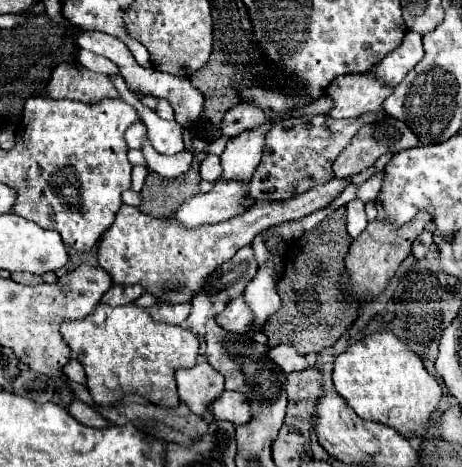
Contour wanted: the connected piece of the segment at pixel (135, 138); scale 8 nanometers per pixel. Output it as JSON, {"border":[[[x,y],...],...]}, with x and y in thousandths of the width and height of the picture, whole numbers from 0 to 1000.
{"border":[[[286,263],[286,272],[277,272],[273,289],[268,289],[268,302],[281,319],[303,319],[307,306],[312,306],[312,293],[316,293],[316,272],[312,263]]]}

